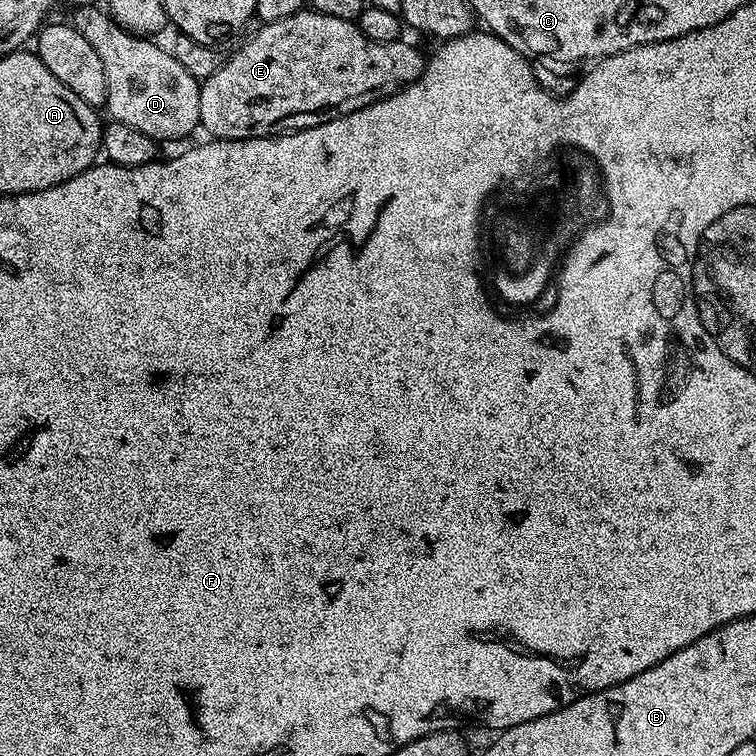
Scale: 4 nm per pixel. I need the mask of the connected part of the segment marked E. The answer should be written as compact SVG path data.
M305 10L290 14L290 18L282 18L282 22L270 22L260 24L257 32L237 50L233 56L229 55L210 78L206 78L200 85L200 128L208 131L209 137L218 140L245 140L246 138L262 138L263 136L281 136L284 132L297 132L299 128L313 128L327 120L333 120L339 116L345 116L351 112L357 112L360 108L370 106L374 102L383 100L386 96L392 96L401 88L419 78L424 72L426 63L425 53L420 53L412 44L404 44L403 39L395 40L389 44L370 42L366 34L362 34L359 23L342 18L330 18L330 14L322 14L315 10Z

